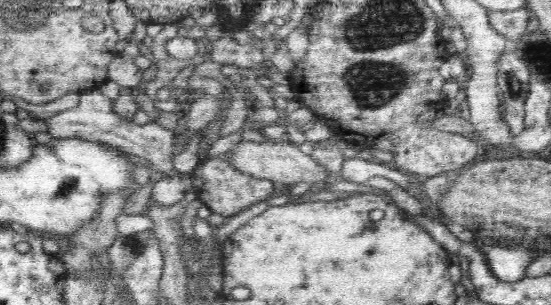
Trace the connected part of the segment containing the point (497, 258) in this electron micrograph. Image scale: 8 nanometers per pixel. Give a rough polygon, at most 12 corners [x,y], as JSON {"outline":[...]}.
{"outline":[[485,245],[480,251],[501,282],[526,278],[535,251]]}

